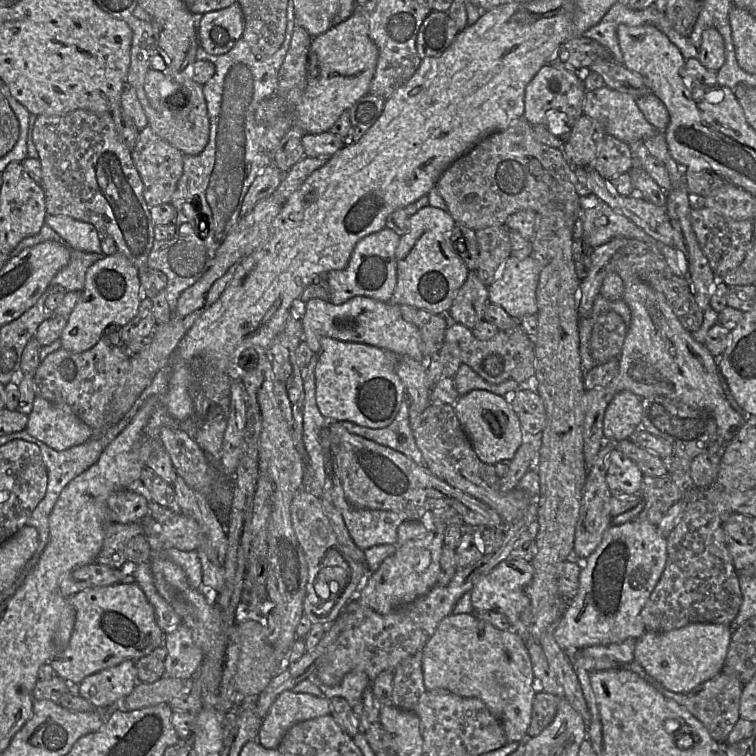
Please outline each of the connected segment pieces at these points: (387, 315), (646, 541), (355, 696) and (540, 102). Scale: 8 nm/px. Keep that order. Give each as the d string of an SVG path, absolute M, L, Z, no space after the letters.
M355 296L340 305L311 299L305 304L302 325L303 341L315 354L321 350L322 334L340 341L365 343L396 353L400 356L396 374L405 386L406 398L410 400L410 405L417 412L423 412L432 403L431 389L427 382L426 359L421 351L420 332L414 324L403 318L399 305L366 296Z
M646 518L608 527L600 545L583 562L578 593L565 605L554 632L558 645L570 653L645 634L641 611L663 574L667 556L667 538Z
M357 670L346 674L342 681L336 686L326 686L321 683L315 675L315 671L307 679L313 682L328 699L336 696L344 698L352 710L357 704L362 703L364 690L371 686L371 681L367 674Z
M545 64L525 88L523 119L532 126L547 126L551 132L564 126L571 128L583 115L586 92L582 73Z

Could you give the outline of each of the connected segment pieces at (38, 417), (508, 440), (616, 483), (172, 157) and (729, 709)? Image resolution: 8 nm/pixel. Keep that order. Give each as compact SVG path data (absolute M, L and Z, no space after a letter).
M36 396L25 430L55 450L84 444L93 429L65 403L53 403Z
M472 390L459 396L454 404L455 414L477 457L490 465L495 465L502 460L512 460L526 440L520 420L508 398L485 390Z
M614 447L609 456L607 483L612 496L639 494L643 473L638 466Z
M147 125L139 131L131 157L142 180L143 196L148 207L170 203L183 173L183 154Z
M721 671L715 677L688 692L686 699L675 700L675 702L699 720L716 742L725 744L729 733L740 719L739 708L743 687L743 683L737 677Z

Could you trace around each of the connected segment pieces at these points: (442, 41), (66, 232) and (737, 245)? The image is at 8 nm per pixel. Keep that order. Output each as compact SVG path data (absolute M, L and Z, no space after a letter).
M431 11L424 19L416 40L421 59L440 56L454 41L459 30L446 12Z
M47 214L45 224L54 230L65 243L74 250L102 254L100 241L95 227L69 216Z
M706 206L692 208L690 211L690 220L698 244L718 279L739 266L754 243L752 220L733 220Z

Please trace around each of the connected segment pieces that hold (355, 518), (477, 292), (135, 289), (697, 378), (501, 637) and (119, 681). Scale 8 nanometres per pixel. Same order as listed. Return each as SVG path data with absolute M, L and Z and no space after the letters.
M334 473L329 478L326 475L322 497L338 509L353 542L362 550L376 545L396 544L398 528L408 520L403 513L352 506L345 498L342 485Z
M469 271L447 314L453 321L472 330L484 320L488 303L488 287L479 279L475 271Z
M123 254L102 256L86 272L84 288L61 337L61 347L82 353L94 347L110 325L123 327L138 313L143 293L138 269Z
M640 279L626 282L623 299L630 309L631 322L619 356L618 374L608 385L587 390L585 395L583 453L587 470L594 465L606 441L606 409L614 396L625 390L640 398L665 396L691 408L708 410L716 420L724 445L730 443L744 425L746 416L730 406L721 386L717 359L682 326L665 296L646 282Z
M450 614L439 624L423 649L426 690L445 689L466 698L478 698L503 725L507 742L528 737L538 685L523 639L513 630L500 630L471 614Z
M127 659L86 676L78 684L77 694L96 708L120 709L119 703L133 691L138 682L135 662Z

